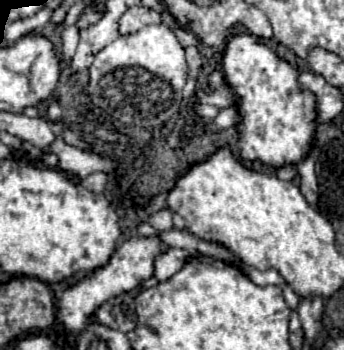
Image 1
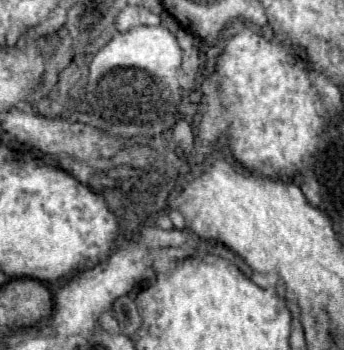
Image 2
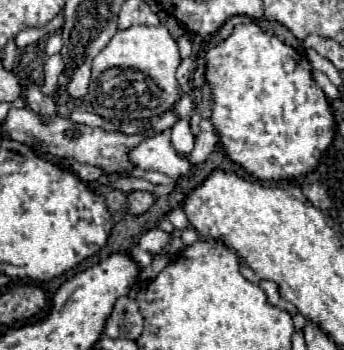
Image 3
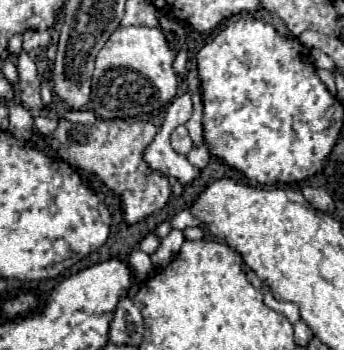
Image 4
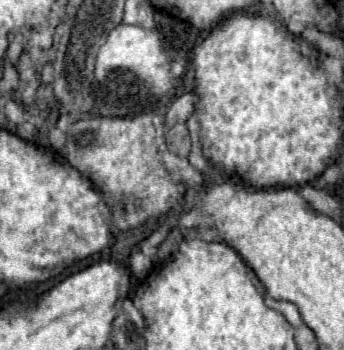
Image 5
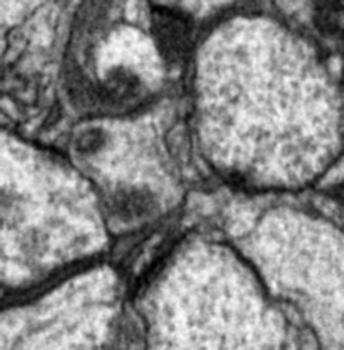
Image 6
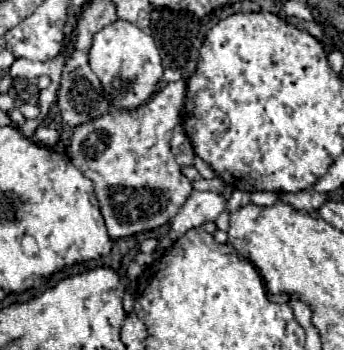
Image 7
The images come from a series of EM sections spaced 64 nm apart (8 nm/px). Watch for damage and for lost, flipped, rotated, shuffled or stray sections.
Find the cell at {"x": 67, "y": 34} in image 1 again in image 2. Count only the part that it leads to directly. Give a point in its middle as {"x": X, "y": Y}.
{"x": 61, "y": 61}

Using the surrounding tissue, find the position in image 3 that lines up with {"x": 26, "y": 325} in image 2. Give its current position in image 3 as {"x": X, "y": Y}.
{"x": 26, "y": 325}

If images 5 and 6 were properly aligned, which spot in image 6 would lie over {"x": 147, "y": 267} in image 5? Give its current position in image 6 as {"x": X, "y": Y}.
{"x": 147, "y": 267}

